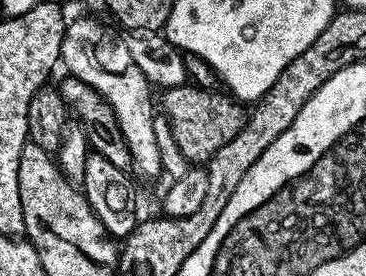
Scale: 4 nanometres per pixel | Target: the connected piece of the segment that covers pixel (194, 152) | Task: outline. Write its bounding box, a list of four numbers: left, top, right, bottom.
[159,85,247,165]

